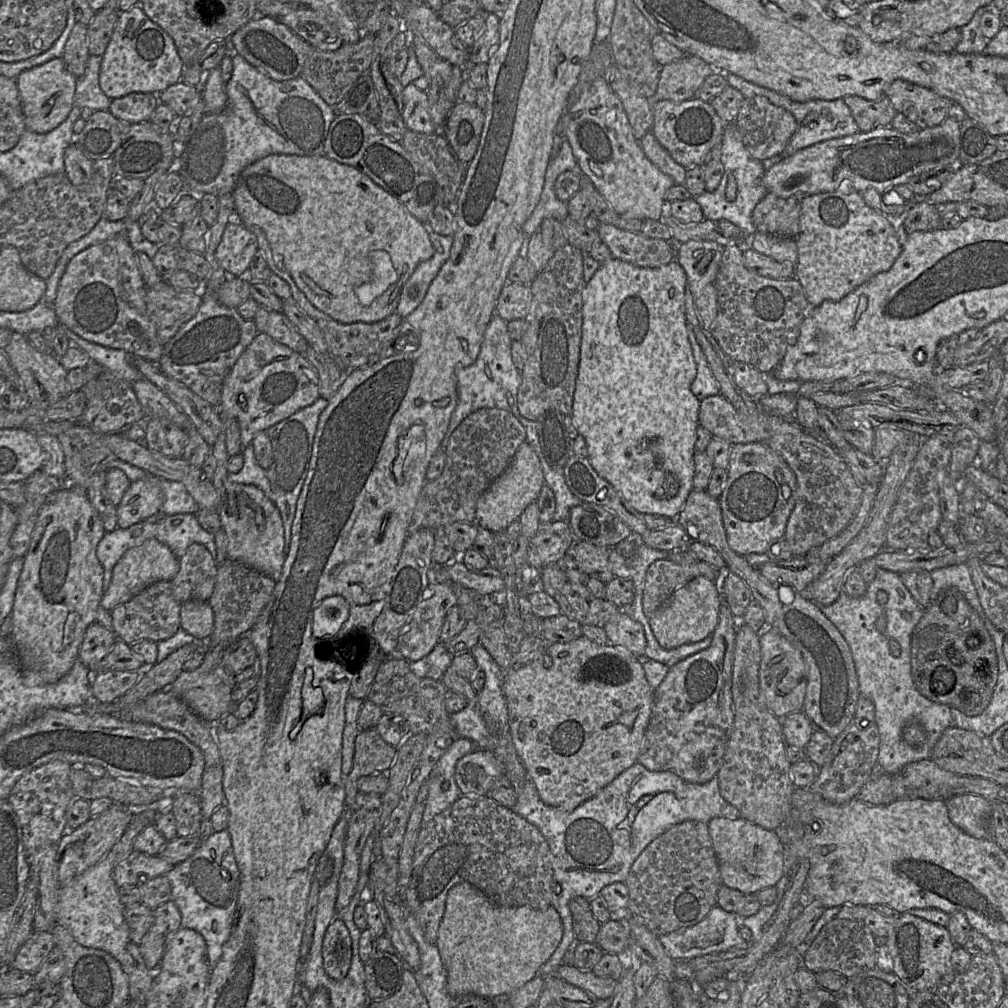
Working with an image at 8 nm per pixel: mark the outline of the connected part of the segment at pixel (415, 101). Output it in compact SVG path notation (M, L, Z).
M410 83L403 89L403 102L402 120L409 130L423 134L441 131L432 121L425 91L419 90L414 83Z

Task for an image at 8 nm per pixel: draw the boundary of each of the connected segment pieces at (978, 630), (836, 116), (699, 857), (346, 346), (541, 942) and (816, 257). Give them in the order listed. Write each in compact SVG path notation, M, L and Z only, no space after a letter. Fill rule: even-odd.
M956 587L942 590L935 601L930 601L929 605L925 607L921 619L915 626L911 639L911 674L916 689L924 697L933 702L945 704L950 708L956 708L968 716L981 714L989 705L998 677L998 660L995 643L985 627L983 619L979 616L978 612L970 606L963 594Z
M727 74L726 81L730 87L739 90L745 97L761 96L765 97L770 103L777 107L781 107L792 114L794 117L797 128L787 143L785 149L778 155L761 161L765 168L765 171L770 169L773 165L779 163L783 159L792 156L797 151L807 148L816 143L820 143L830 139L841 138L844 136L853 135L859 132L859 128L856 125L850 109L844 103L843 99L836 100L817 100L809 102L795 102L788 98L761 86L750 83L741 77L734 74Z
M687 819L678 822L666 832L661 834L659 837L653 840L637 858L629 872L626 883L628 886L628 911L654 934L659 936L661 934L675 932L702 921L710 912L710 910L717 905L717 893L719 887L722 885L719 865L714 852L712 840L709 835L707 824L694 819Z
M258 226L247 228L256 235L258 240L258 249L263 252L263 256L272 273L279 275L288 283L291 289L292 298L297 302L298 306L300 306L310 317L312 317L317 322L325 340L331 348L332 357L335 359L337 364L342 369L356 369L377 362L380 358L382 346L391 339L395 329L401 325L404 319L397 312L394 312L385 319L374 323L355 322L350 324L343 324L336 321L329 315L318 310L308 300L305 294L297 287L290 272L277 265L274 259L273 250L263 229Z
M470 882L456 885L448 893L446 911L437 943L445 956L449 979L455 992L476 991L484 996L506 996L531 981L563 937L559 911L550 905L535 908L527 905L503 905Z
M836 190L802 197L800 229L795 237L798 249L795 278L800 282L811 308L824 301L841 300L873 276L893 266L902 251L893 221L866 205L858 192Z

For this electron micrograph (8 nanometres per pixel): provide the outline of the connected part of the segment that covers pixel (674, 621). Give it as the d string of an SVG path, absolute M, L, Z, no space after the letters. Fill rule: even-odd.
M697 578L680 587L649 620L649 627L659 647L671 651L701 642L712 635L719 620L721 603L719 582Z

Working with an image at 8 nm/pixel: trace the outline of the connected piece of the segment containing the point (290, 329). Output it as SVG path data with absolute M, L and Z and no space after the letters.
M260 306L254 321L258 332L268 334L296 352L304 353L309 348L306 339L297 331L282 311L273 311Z

